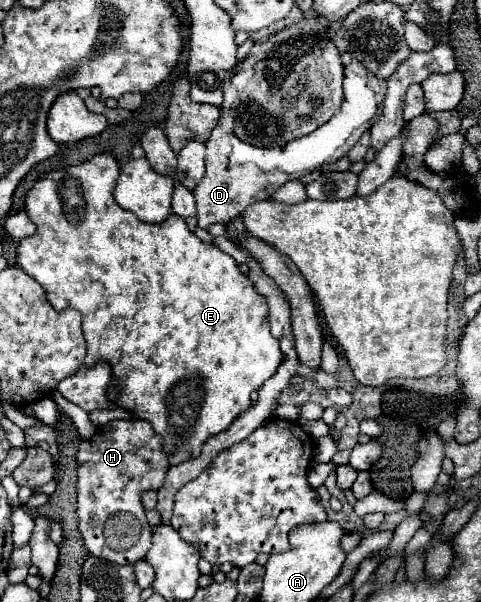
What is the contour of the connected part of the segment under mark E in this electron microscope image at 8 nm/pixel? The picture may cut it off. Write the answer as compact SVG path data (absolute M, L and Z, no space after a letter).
M102 152L102 154L96 154L94 158L82 162L80 166L70 166L66 170L50 172L44 178L36 180L34 188L26 194L26 214L36 224L36 234L20 240L16 262L26 274L30 274L40 286L44 286L44 290L48 292L48 302L54 308L76 308L82 312L82 316L84 316L82 330L84 330L84 338L88 344L86 364L90 366L98 360L106 360L112 366L112 372L114 372L112 392L116 396L112 400L118 406L132 410L136 414L136 418L148 420L152 424L152 428L164 438L164 448L168 452L170 464L176 466L188 458L196 458L208 436L224 432L240 412L250 408L250 404L252 404L250 394L254 390L258 390L268 378L274 376L274 372L278 370L280 360L282 360L282 350L280 350L280 340L270 334L266 296L262 296L254 288L248 274L244 274L240 270L236 260L228 258L214 244L198 240L188 230L186 222L176 214L170 214L160 224L146 224L146 222L140 222L134 214L120 208L114 200L114 186L118 182L118 176L120 176L118 160L110 152Z

